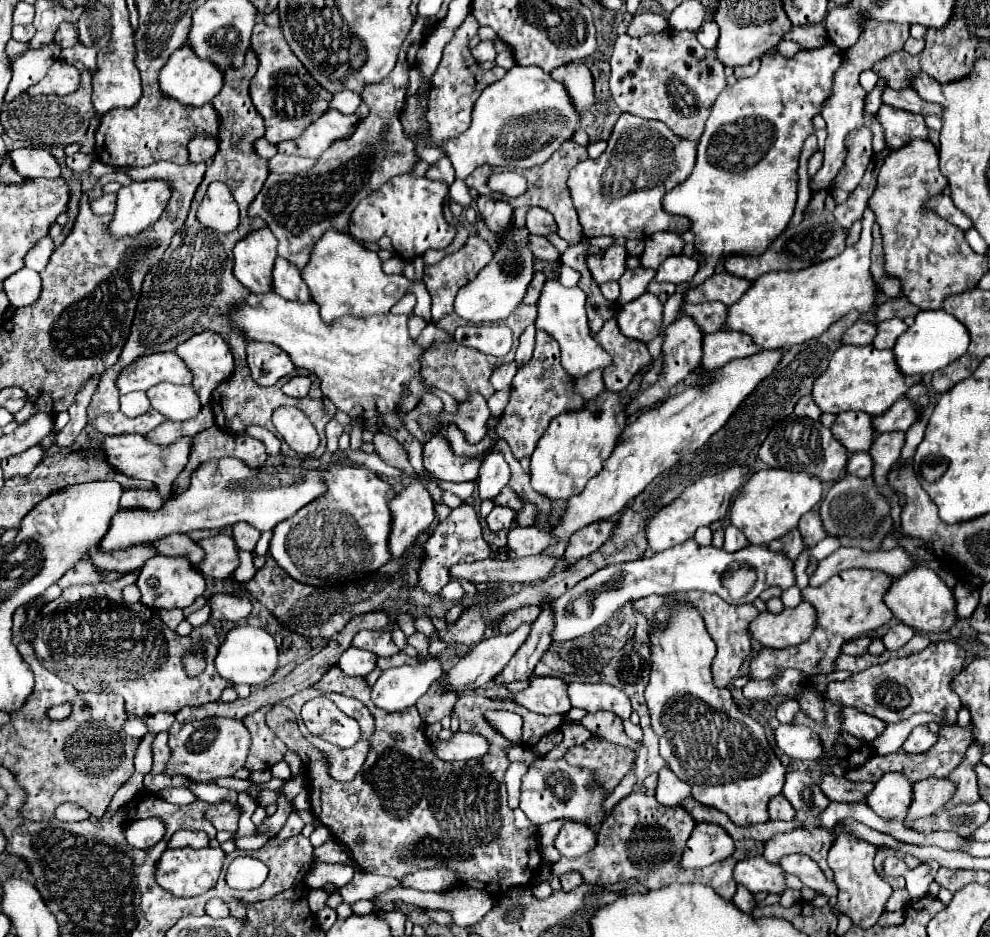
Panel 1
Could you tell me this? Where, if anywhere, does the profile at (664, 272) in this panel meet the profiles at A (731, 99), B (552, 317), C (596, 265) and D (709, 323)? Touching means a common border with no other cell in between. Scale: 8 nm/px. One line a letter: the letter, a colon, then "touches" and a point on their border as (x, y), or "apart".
A: touches (690, 279)
B: apart
C: apart
D: apart

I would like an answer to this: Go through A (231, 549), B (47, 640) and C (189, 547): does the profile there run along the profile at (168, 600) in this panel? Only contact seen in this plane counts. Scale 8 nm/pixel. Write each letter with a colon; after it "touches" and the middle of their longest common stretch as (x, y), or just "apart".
A: touches (200, 571)
B: touches (146, 604)
C: touches (179, 556)

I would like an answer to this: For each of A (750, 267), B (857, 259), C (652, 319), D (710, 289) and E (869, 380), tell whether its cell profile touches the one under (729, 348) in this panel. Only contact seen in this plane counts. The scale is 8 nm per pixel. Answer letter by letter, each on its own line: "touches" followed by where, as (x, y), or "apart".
A: apart
B: touches (747, 335)
C: apart
D: apart
E: apart

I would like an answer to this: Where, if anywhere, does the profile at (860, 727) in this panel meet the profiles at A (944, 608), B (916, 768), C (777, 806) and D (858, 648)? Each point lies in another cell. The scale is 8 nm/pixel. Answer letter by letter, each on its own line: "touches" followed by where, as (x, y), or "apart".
A: apart
B: apart
C: apart
D: apart

